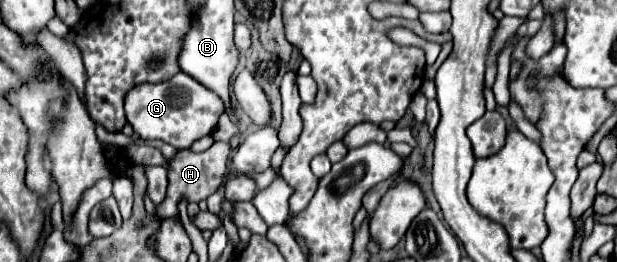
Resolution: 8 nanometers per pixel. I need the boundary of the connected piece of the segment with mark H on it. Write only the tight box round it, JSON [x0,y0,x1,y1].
[155,142,231,220]

